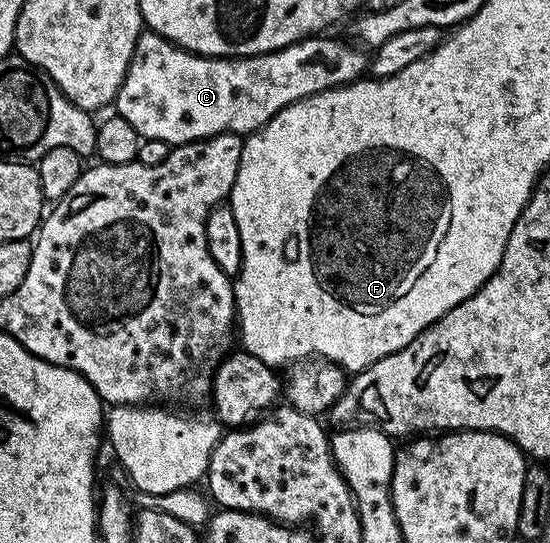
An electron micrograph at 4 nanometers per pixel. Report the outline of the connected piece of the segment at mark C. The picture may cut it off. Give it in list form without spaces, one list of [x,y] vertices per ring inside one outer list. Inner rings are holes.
[[[142,32],[141,38],[135,43],[133,58],[121,90],[117,92],[116,112],[127,119],[131,127],[135,127],[142,139],[159,139],[166,141],[170,147],[185,145],[189,141],[202,141],[204,137],[214,137],[220,133],[251,134],[264,127],[275,114],[291,103],[340,85],[349,85],[366,72],[366,54],[356,44],[325,36],[329,35],[306,37],[303,41],[288,45],[286,49],[261,53],[258,57],[201,57],[172,45],[158,33]]]

